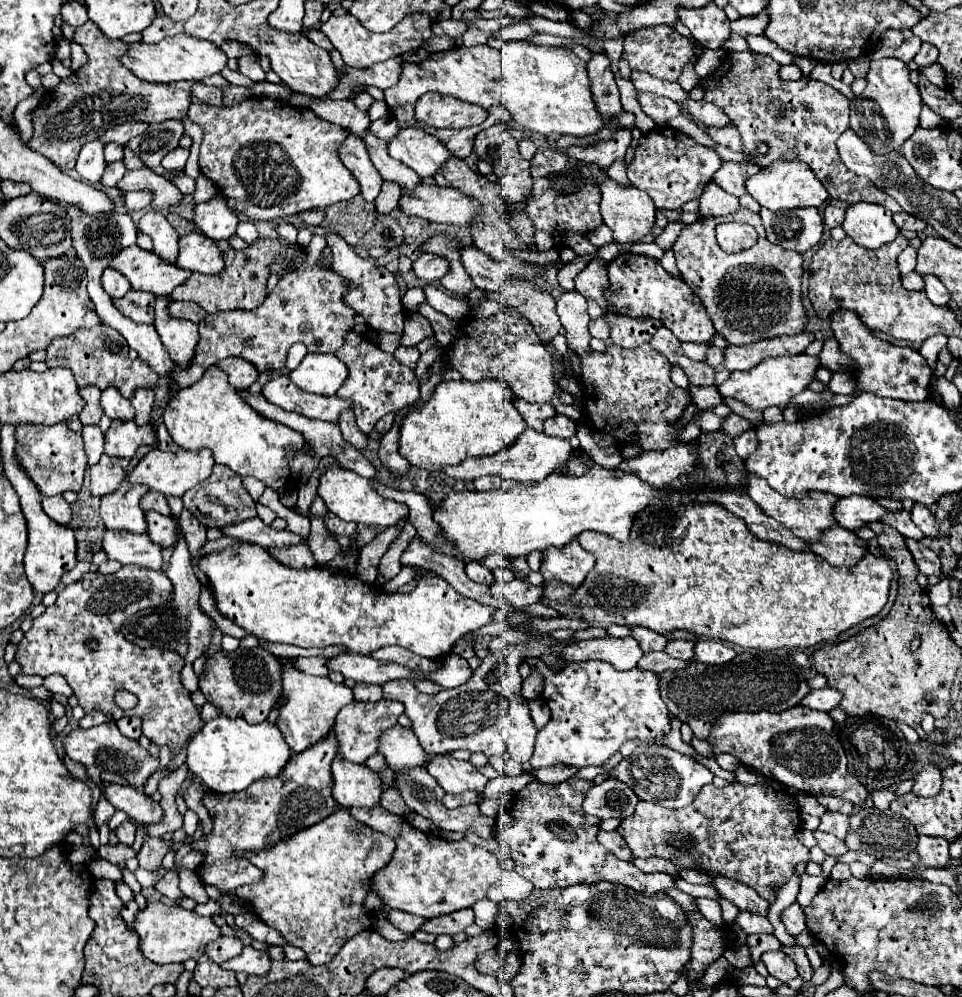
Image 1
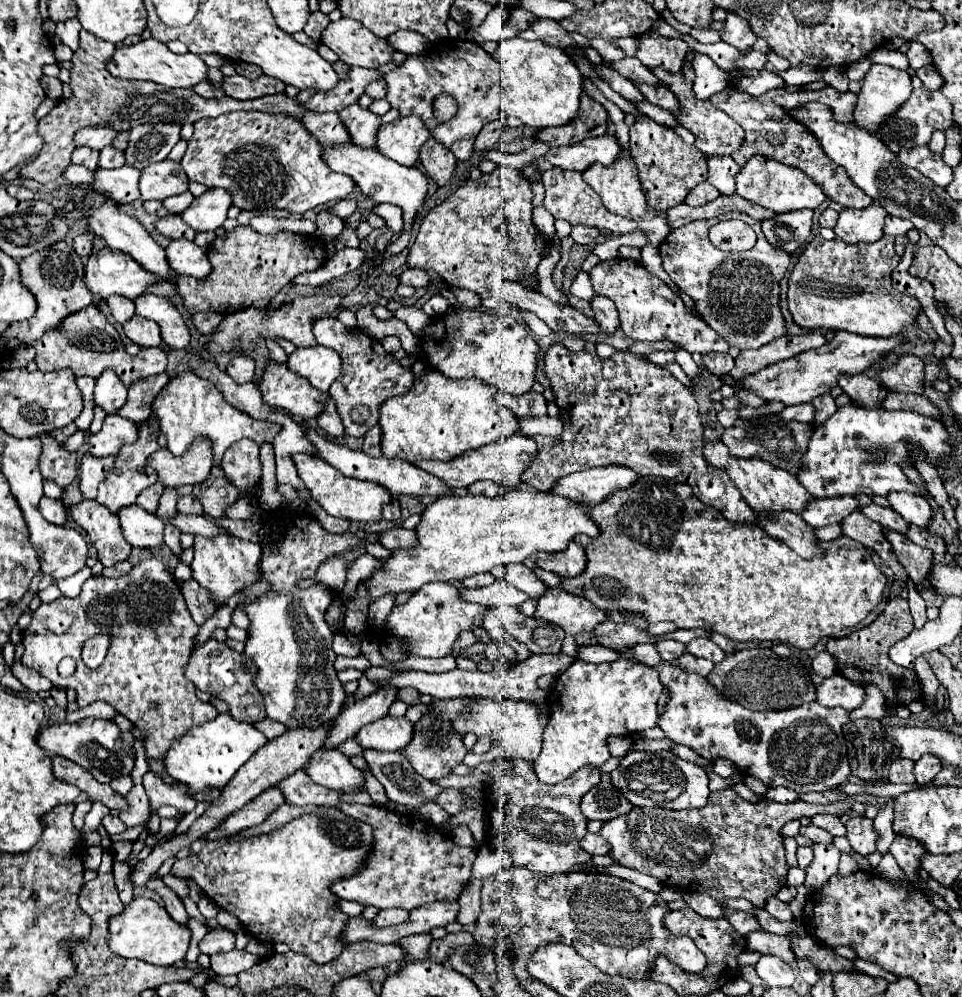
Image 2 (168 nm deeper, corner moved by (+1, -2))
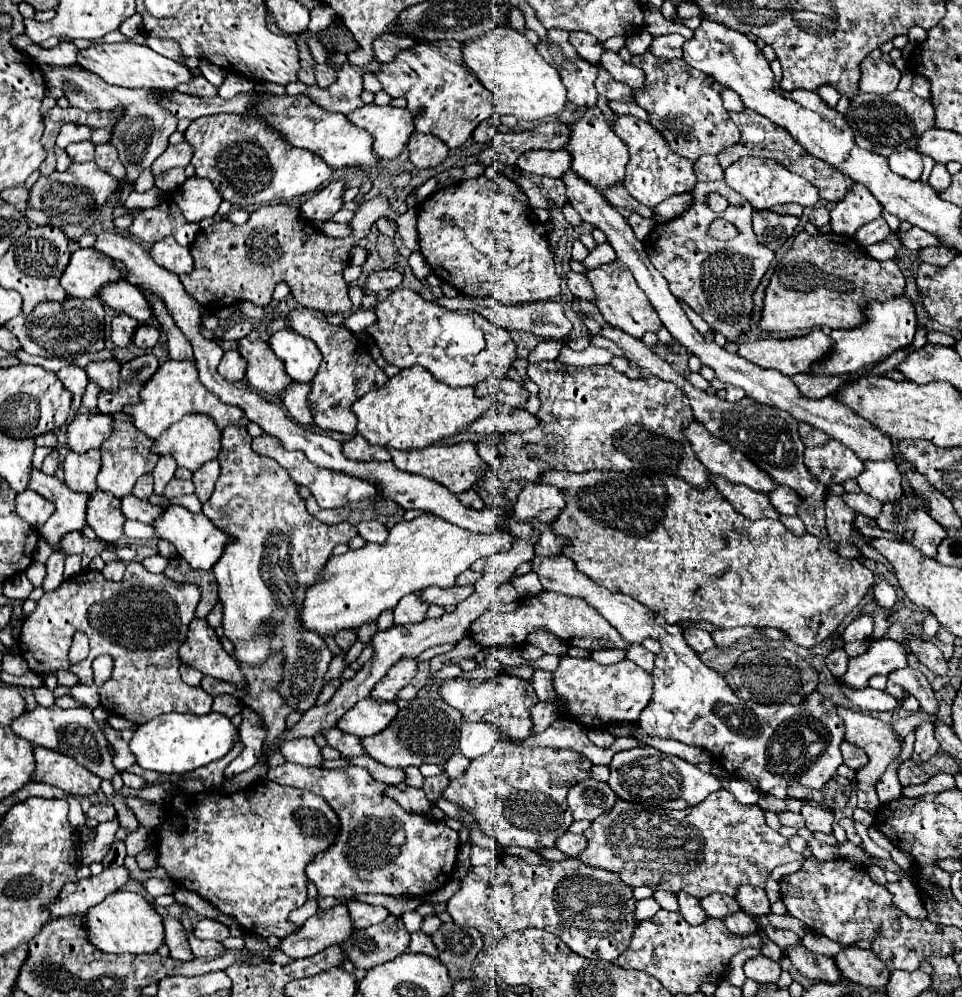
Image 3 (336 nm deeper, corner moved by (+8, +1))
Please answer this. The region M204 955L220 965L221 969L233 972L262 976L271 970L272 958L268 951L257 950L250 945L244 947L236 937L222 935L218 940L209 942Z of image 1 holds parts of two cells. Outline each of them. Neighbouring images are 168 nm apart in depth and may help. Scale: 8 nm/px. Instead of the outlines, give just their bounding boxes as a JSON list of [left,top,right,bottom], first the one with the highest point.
[[204,935,243,965],[220,946,272,976]]

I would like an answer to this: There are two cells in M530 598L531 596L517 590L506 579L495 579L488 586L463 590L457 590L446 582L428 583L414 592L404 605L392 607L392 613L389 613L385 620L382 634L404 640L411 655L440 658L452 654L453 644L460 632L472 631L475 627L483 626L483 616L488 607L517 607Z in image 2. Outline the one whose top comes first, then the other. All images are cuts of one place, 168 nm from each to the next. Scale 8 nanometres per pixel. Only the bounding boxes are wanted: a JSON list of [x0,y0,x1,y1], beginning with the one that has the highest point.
[[457,579,531,607],[384,582,487,658]]

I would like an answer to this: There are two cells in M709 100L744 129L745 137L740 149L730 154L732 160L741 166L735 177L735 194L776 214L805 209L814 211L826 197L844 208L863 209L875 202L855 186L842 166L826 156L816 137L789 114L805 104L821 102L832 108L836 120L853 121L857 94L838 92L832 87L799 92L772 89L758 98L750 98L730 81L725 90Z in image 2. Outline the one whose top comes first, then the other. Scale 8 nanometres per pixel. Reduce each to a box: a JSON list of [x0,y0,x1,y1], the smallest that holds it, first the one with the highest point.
[[709,81,875,209],[735,155,826,214]]

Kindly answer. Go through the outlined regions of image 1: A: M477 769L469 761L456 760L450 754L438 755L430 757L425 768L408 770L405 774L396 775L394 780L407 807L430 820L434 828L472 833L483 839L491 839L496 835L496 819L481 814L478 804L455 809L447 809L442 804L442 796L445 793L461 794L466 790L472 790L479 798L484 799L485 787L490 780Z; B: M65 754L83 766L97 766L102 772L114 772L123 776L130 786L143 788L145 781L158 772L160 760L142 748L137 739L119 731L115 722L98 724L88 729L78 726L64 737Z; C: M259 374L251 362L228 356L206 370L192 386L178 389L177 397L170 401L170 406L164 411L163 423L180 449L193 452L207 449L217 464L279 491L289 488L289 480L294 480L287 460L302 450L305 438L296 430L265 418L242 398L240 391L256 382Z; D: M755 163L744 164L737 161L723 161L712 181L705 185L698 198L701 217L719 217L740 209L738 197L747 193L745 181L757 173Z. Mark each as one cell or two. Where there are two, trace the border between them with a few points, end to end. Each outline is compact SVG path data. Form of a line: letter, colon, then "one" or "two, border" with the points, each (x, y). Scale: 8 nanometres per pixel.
A: two, border (425, 767), (426, 771), (446, 792)
B: one
C: two, border (216, 366), (227, 375), (228, 381), (239, 391)
D: two, border (711, 181), (714, 181), (737, 197)

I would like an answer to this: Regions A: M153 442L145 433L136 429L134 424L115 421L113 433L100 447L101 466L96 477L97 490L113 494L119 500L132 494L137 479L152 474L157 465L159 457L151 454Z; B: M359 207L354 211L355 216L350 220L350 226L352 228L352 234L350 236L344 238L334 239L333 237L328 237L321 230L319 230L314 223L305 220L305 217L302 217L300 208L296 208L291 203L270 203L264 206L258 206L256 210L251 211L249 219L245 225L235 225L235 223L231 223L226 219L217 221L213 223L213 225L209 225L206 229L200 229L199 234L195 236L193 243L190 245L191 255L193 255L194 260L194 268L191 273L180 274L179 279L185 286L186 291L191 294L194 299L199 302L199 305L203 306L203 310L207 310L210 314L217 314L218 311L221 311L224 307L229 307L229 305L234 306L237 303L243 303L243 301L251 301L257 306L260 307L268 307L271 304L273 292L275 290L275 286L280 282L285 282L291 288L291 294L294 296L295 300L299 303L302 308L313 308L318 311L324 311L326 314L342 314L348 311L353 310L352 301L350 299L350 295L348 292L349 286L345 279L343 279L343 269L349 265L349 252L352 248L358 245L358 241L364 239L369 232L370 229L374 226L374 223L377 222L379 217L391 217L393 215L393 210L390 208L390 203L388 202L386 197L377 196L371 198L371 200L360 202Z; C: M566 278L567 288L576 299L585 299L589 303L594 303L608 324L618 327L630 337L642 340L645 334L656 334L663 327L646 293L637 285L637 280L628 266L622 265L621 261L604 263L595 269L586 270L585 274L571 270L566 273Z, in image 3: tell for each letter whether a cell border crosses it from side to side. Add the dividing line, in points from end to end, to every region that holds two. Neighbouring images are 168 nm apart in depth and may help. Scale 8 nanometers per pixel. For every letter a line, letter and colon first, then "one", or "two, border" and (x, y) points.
A: one
B: one
C: two, border (585, 274), (595, 294), (594, 302)

